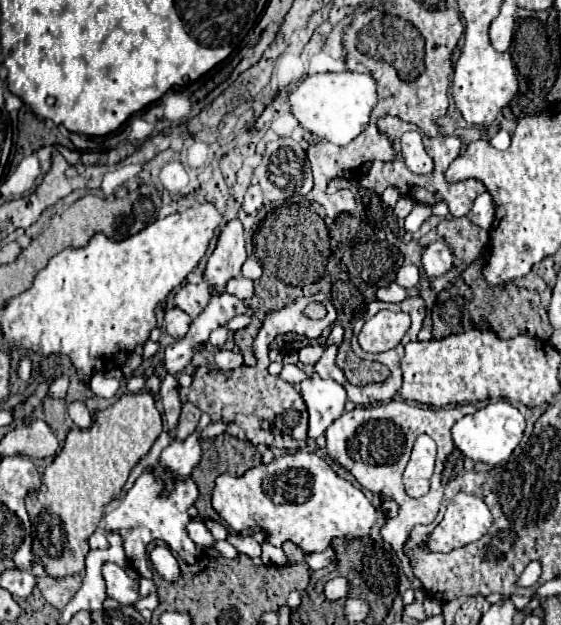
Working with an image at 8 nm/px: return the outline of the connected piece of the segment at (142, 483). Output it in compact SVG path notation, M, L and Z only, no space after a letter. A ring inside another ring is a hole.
M149 467L143 475L137 477L133 487L121 497L121 501L103 517L103 529L109 531L121 531L121 537L125 539L125 555L129 565L145 579L151 579L151 569L147 563L147 545L151 541L165 541L175 553L183 557L185 563L193 565L197 561L197 549L195 543L187 535L187 523L189 515L187 509L197 501L199 489L197 483L189 477L189 483L181 483L181 479L175 477L175 473L169 471L169 495L161 495L161 483L157 483L157 471Z

